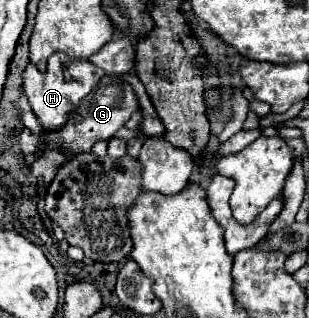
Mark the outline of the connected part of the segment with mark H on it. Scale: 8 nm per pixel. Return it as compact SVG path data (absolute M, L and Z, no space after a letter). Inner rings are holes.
M54 53L48 59L46 73L40 73L34 63L26 65L26 69L22 73L22 91L28 97L28 103L34 111L34 115L38 117L40 125L48 131L56 131L68 121L68 115L78 107L82 97L86 97L96 87L96 83L102 79L102 75L104 75L102 69L98 69L90 61L68 59L68 55L64 55L64 53ZM64 67L70 71L70 77L72 77L70 81L64 79L64 73L62 73Z

